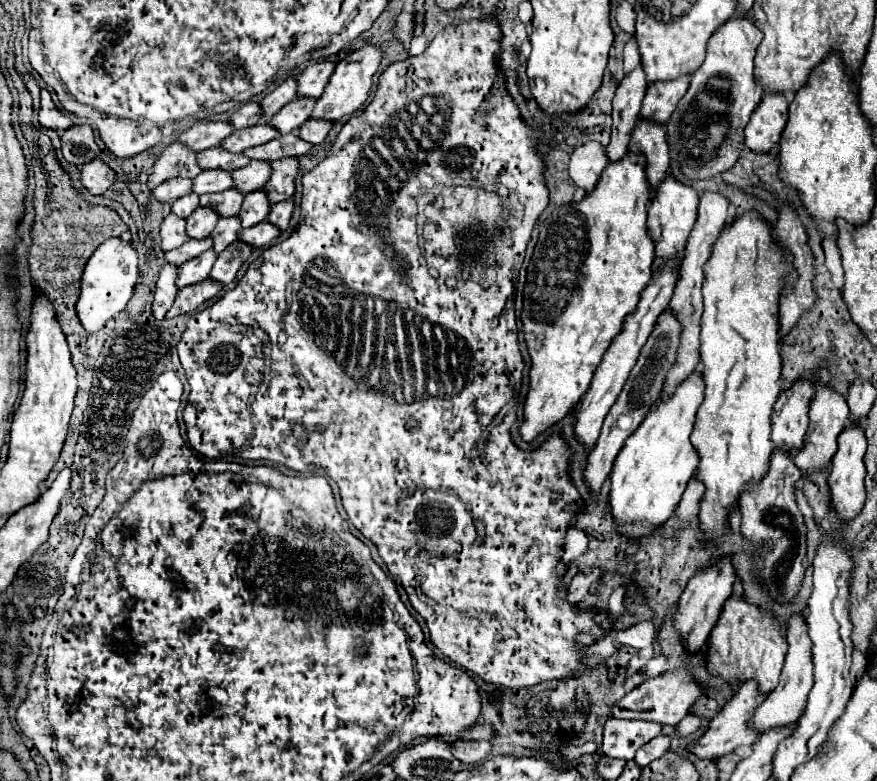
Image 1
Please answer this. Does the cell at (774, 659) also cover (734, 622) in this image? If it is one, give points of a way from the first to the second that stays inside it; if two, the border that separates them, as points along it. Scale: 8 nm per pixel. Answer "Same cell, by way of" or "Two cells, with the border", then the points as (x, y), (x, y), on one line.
Same cell, by way of (775, 650), (749, 642)

